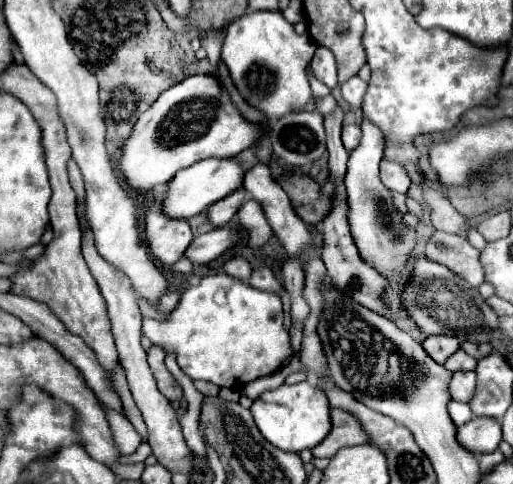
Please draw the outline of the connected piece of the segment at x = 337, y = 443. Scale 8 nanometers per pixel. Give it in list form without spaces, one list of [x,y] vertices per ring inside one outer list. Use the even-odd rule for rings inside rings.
[[[331,409],[331,431],[329,435],[311,449],[313,457],[333,457],[343,447],[355,447],[367,443],[367,435],[361,429],[359,421],[347,411]]]

